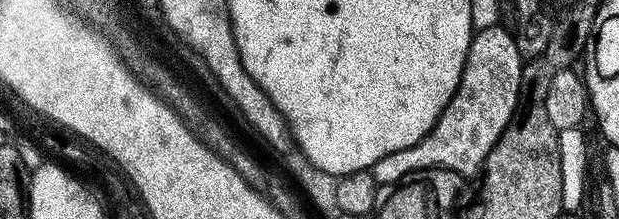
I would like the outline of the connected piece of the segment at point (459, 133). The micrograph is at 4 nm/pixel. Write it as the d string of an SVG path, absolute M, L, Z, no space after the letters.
M498 25L476 32L470 41L461 80L450 103L443 109L434 127L417 144L387 154L371 168L378 184L394 183L407 173L442 167L456 175L476 176L485 159L499 141L503 129L512 121L522 98L521 68L523 57L517 48L514 32Z

